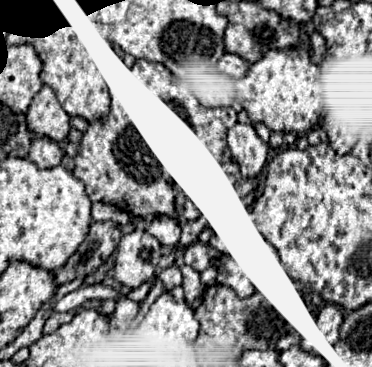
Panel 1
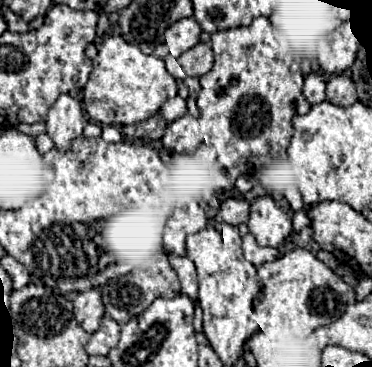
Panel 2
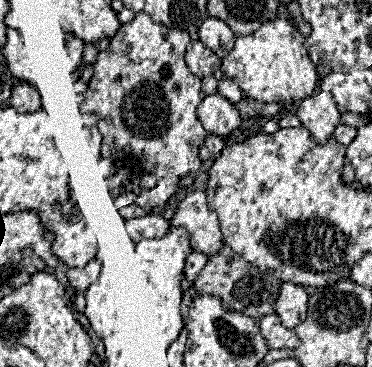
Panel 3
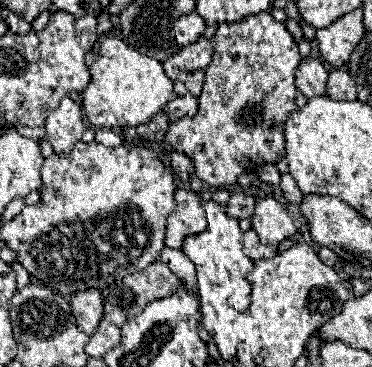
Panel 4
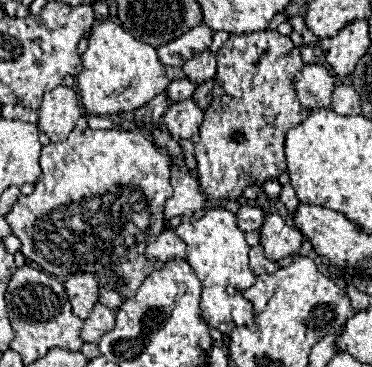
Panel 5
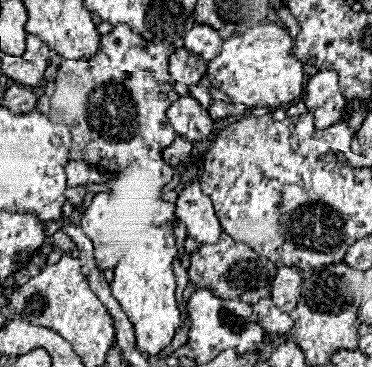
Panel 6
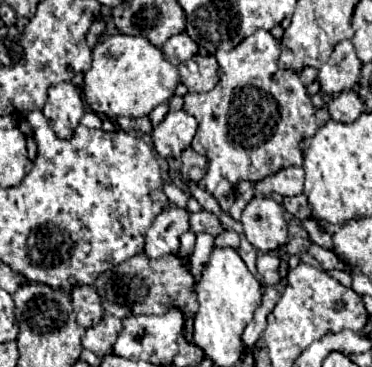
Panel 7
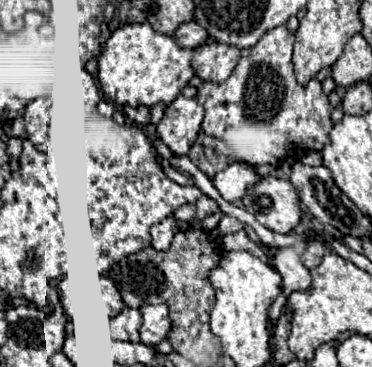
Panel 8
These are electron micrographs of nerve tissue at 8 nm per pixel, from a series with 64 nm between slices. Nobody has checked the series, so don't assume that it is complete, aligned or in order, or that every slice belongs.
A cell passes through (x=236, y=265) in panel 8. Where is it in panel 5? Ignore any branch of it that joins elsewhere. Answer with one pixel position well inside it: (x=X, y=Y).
(x=216, y=247)

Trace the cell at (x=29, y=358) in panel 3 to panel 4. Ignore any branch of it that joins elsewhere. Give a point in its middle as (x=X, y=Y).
(x=371, y=323)

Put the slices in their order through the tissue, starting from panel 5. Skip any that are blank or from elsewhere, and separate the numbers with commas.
5, 4, 2, 3, 6, 7, 1, 8

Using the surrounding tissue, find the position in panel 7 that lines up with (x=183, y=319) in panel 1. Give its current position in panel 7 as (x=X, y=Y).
(x=211, y=280)

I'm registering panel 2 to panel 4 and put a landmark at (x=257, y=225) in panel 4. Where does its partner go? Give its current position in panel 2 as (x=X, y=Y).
(x=257, y=229)

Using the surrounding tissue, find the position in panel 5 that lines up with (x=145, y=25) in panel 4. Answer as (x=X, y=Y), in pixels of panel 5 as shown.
(x=141, y=11)

